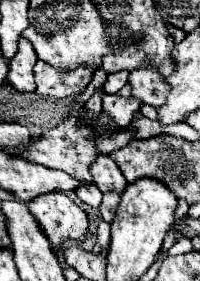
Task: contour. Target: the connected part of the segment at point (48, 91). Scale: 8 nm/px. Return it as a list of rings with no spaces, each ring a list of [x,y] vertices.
[[[45,61],[35,63],[35,81],[37,93],[41,97],[55,97],[65,99],[85,91],[93,77],[93,69],[75,69],[69,73],[59,73]]]

